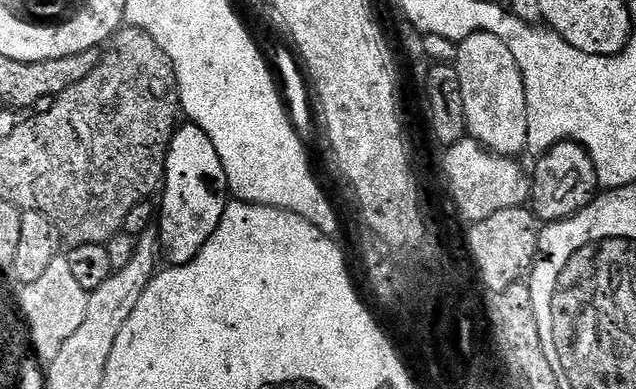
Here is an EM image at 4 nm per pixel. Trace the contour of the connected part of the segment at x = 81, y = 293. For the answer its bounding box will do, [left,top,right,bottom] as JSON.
[18,255,89,359]

